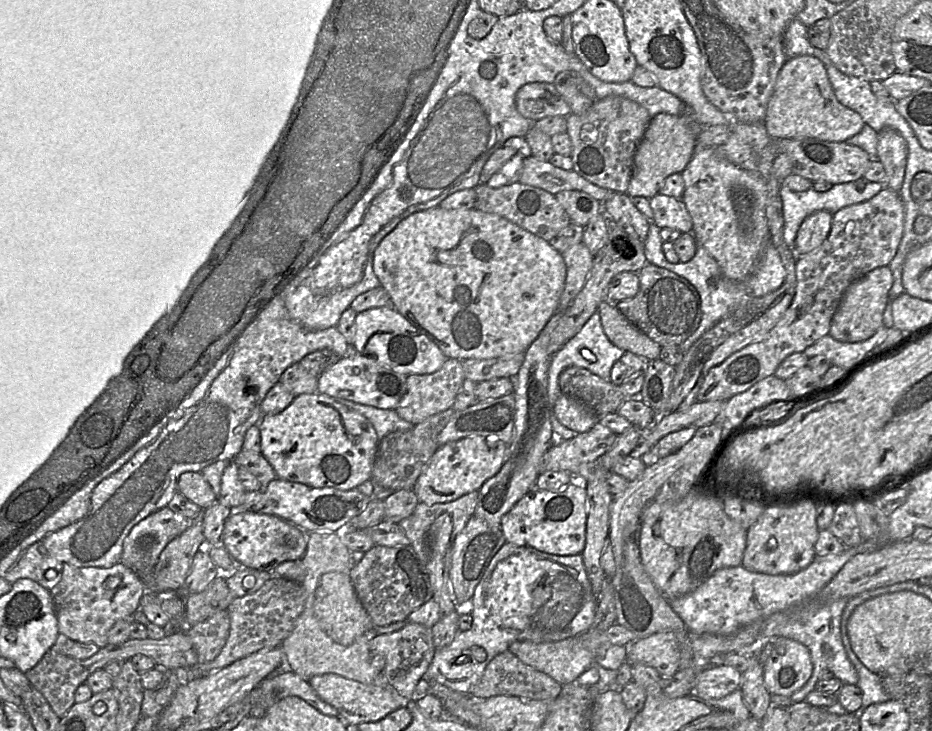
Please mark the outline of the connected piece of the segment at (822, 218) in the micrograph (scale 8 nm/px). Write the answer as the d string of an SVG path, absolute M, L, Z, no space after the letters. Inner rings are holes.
M821 210L807 216L796 234L793 249L797 256L817 250L828 237L833 215Z

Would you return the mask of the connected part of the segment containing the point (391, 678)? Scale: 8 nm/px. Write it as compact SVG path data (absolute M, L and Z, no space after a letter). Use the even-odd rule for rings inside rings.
M407 623L402 629L392 633L378 634L370 641L370 650L382 655L385 667L382 675L391 686L406 700L412 700L417 682L428 669L435 652L432 630L418 623Z

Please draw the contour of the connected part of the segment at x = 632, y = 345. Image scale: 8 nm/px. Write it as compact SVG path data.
M600 303L598 313L604 333L616 347L646 361L659 358L661 346L632 324L613 303Z

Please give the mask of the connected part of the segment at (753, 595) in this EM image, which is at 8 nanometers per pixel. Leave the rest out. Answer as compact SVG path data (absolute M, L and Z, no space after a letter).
M863 540L863 542L857 546L845 547L844 550L838 554L829 554L826 556L816 555L813 561L806 568L793 574L770 575L752 572L742 565L721 568L715 571L694 591L671 599L669 602L673 610L683 620L688 631L692 635L732 635L740 628L755 622L761 623L760 640L786 637L805 645L811 653L813 672L805 685L790 697L791 703L805 701L806 696L815 689L822 670L830 670L834 674L835 678L838 678L843 685L856 684L858 681L858 674L847 656L840 631L842 614L849 599L841 598L819 607L801 605L814 597L824 586L826 586L843 568L843 566L856 554L872 552L881 546L883 545L880 545L877 541Z

